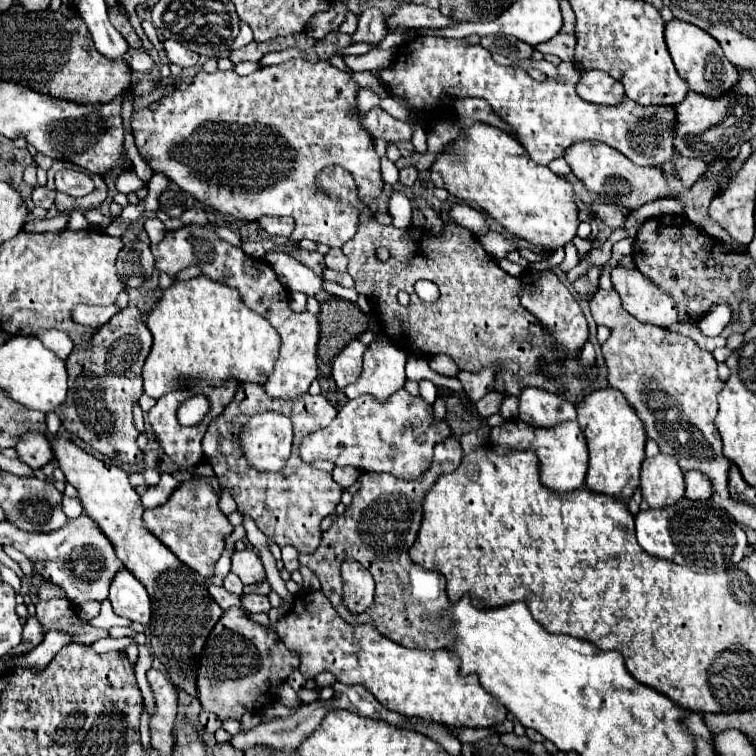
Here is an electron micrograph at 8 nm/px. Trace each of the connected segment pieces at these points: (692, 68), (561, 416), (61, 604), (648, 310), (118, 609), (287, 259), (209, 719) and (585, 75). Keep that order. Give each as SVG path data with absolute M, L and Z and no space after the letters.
M672 20L666 24L666 44L670 50L670 56L674 60L674 66L678 70L678 76L688 82L690 92L708 96L708 98L718 98L728 92L738 84L738 70L724 58L724 52L720 50L720 44L700 30L698 26L692 26L688 22Z
M524 388L520 394L520 420L530 426L550 428L576 420L576 408L562 398L536 388Z
M54 598L46 602L36 602L36 618L42 624L42 634L46 634L48 630L66 632L72 636L72 642L84 646L94 644L100 636L108 636L106 630L94 628L82 618L78 618L76 610L70 606L68 600Z
M616 266L612 270L612 284L620 294L624 310L636 316L636 320L664 328L678 320L670 294L646 278L638 268Z
M126 568L118 570L112 578L108 600L118 616L126 616L132 622L150 622L150 598L140 580L134 578Z
M268 252L266 262L272 266L272 270L276 270L276 276L288 290L302 292L306 296L316 296L322 292L322 276L316 276L286 252Z
M200 712L200 724L202 724L202 728L204 728L206 732L216 732L216 730L220 728L222 720L220 720L220 718L216 718L214 714L208 714L208 712Z
M602 70L582 72L580 82L576 84L576 92L582 100L604 106L618 106L624 98L624 86Z

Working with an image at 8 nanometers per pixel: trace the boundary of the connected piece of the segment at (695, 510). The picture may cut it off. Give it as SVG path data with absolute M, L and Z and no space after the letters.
M682 498L674 506L640 510L636 514L636 538L648 554L706 574L734 568L748 548L742 526L732 522L732 518L728 518L728 514L724 514L712 500L690 502L688 498Z

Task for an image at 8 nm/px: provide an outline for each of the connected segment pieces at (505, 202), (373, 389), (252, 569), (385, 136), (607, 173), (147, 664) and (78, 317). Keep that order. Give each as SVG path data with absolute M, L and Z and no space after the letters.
M474 124L464 132L466 132L466 136L454 140L452 148L448 152L436 156L436 160L430 168L434 186L448 190L452 196L468 202L476 210L486 212L510 234L538 246L542 252L554 252L558 248L564 248L568 242L572 242L576 236L578 224L580 224L572 184L566 182L564 178L556 176L548 166L536 164L516 138L512 138L510 134L506 134L498 128L492 128L488 124Z
M374 342L364 354L364 370L360 378L346 386L348 398L372 396L378 402L386 402L396 390L404 388L406 354L388 342Z
M236 550L230 560L232 560L230 572L234 572L244 584L256 584L266 580L264 566L254 550L240 550L240 552Z
M374 108L366 114L362 126L366 130L372 132L374 138L382 138L386 142L398 142L398 140L410 140L412 134L414 134L414 126L410 124L402 124L400 128L400 120L392 118L390 114L380 110L380 108Z
M576 142L564 152L564 160L572 168L572 174L590 190L604 194L610 202L620 204L628 210L636 210L646 202L654 202L666 198L668 186L660 168L644 168L636 166L632 160L624 158L618 150L604 146L602 142Z
M146 644L138 646L138 648L140 648L140 658L138 658L138 664L134 666L134 670L136 670L136 682L138 682L138 688L140 688L142 696L144 696L146 706L148 706L148 710L152 714L152 710L154 710L154 698L152 698L150 684L146 680L146 672L152 668L152 652L150 652L150 648Z
M80 304L74 310L74 322L90 326L90 328L100 328L106 322L110 322L110 318L114 314L118 314L120 308L116 304L112 306L88 306L88 304Z

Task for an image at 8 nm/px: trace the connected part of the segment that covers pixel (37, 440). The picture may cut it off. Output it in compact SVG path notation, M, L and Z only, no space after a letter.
M38 432L24 434L16 446L16 452L18 452L18 458L26 462L32 470L40 470L50 460L54 460L54 452L52 452L52 444L48 436Z

